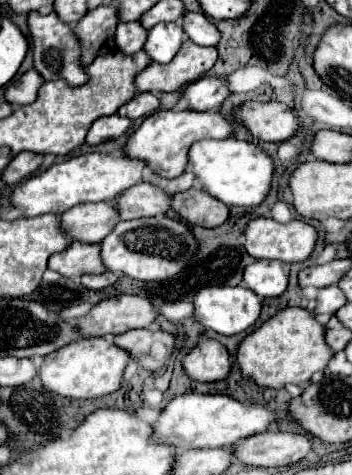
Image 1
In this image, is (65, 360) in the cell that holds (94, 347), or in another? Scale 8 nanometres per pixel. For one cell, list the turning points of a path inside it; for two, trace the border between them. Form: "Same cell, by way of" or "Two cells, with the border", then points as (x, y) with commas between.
Same cell, by way of (81, 359)

